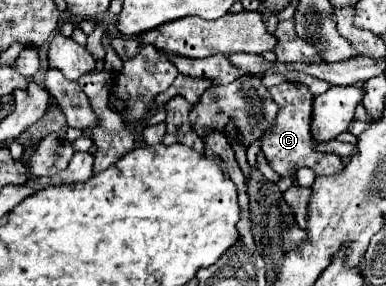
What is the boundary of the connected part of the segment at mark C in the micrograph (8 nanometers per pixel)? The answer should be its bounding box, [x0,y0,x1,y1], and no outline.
[261,82,345,176]

